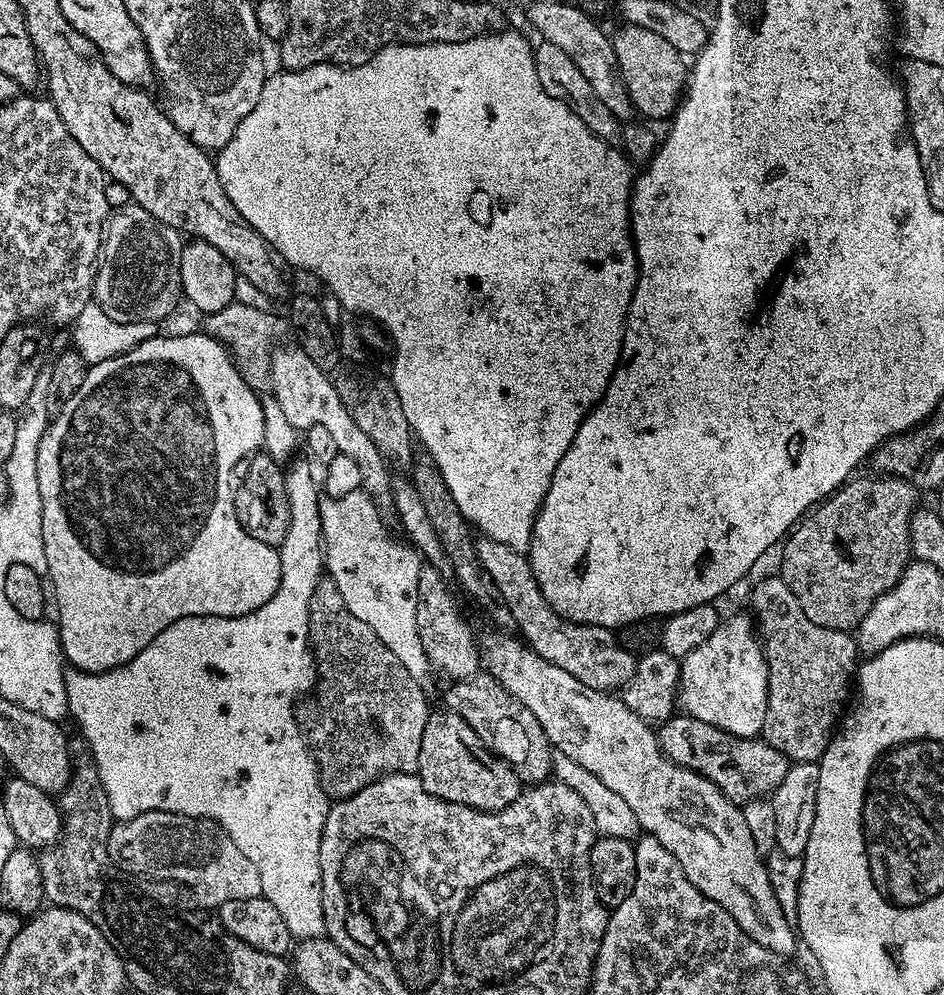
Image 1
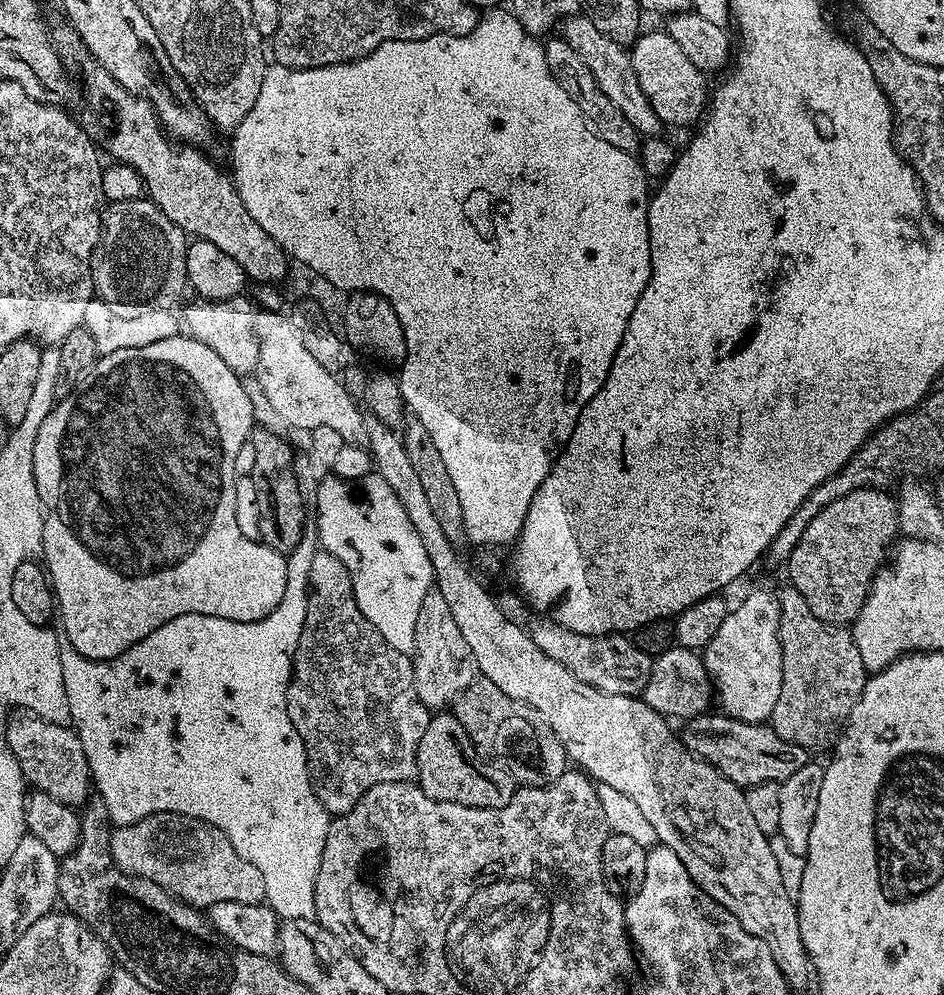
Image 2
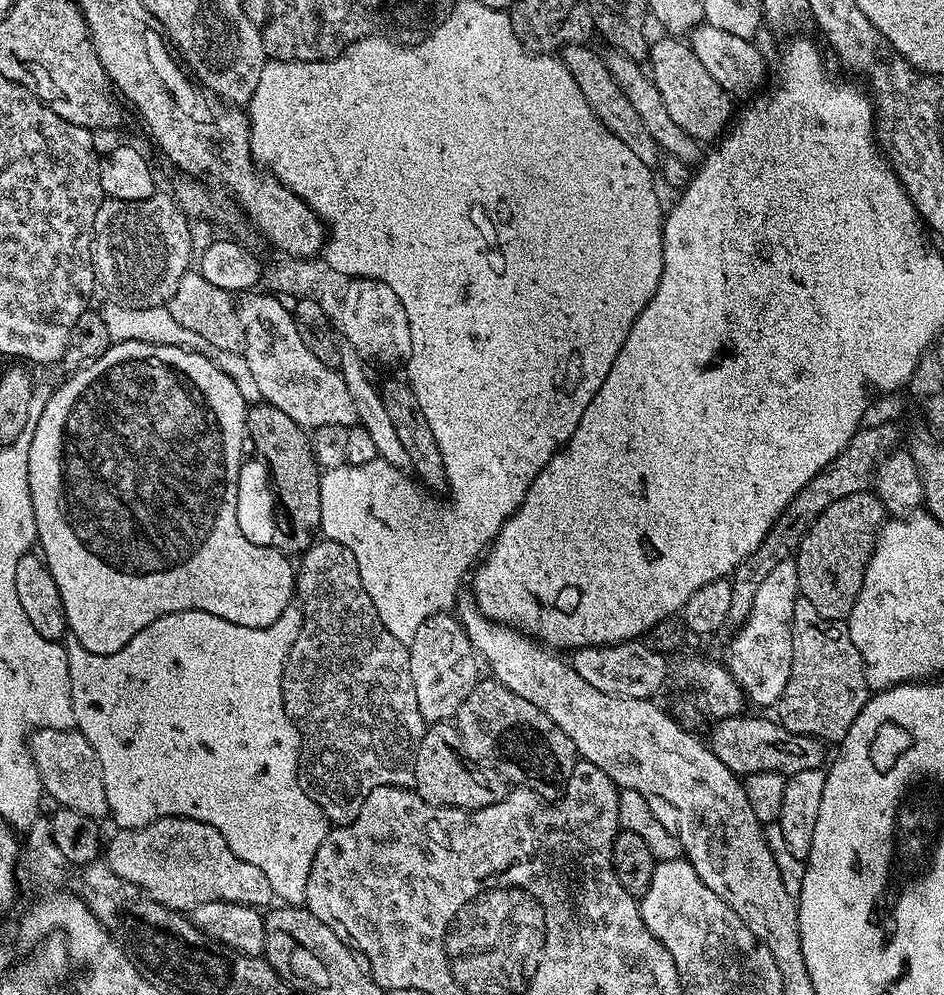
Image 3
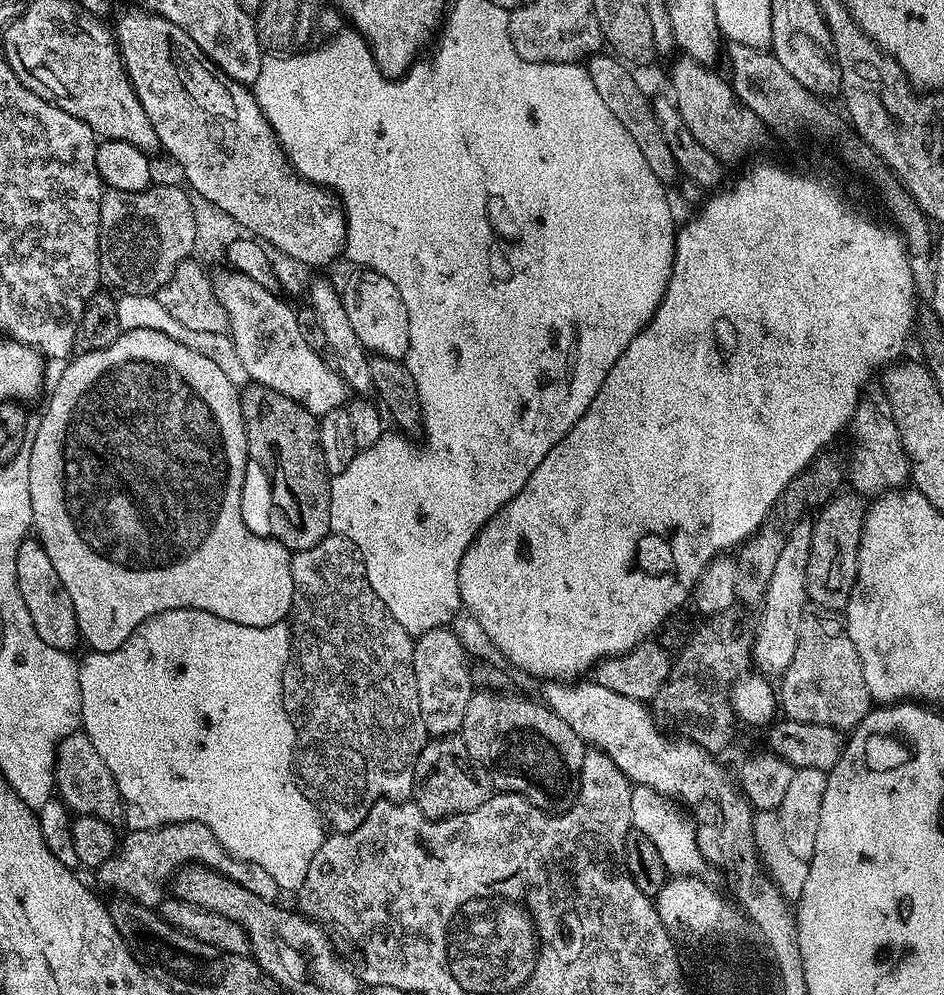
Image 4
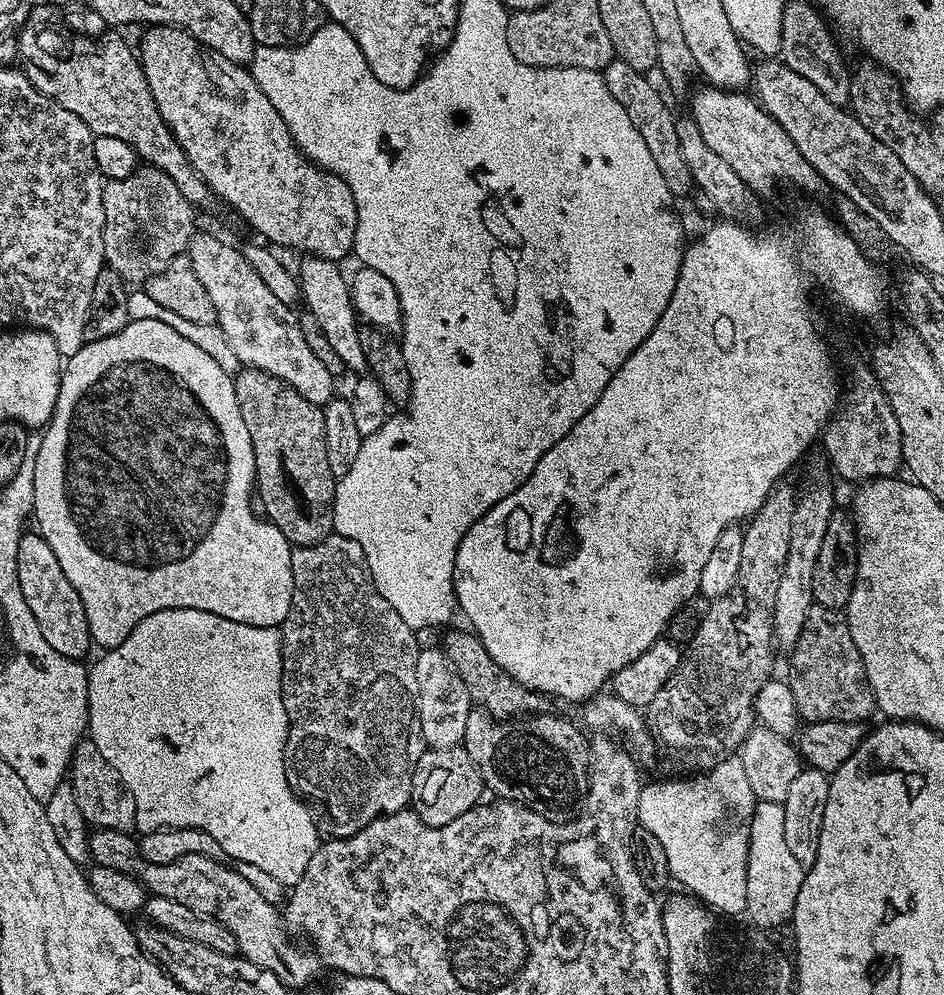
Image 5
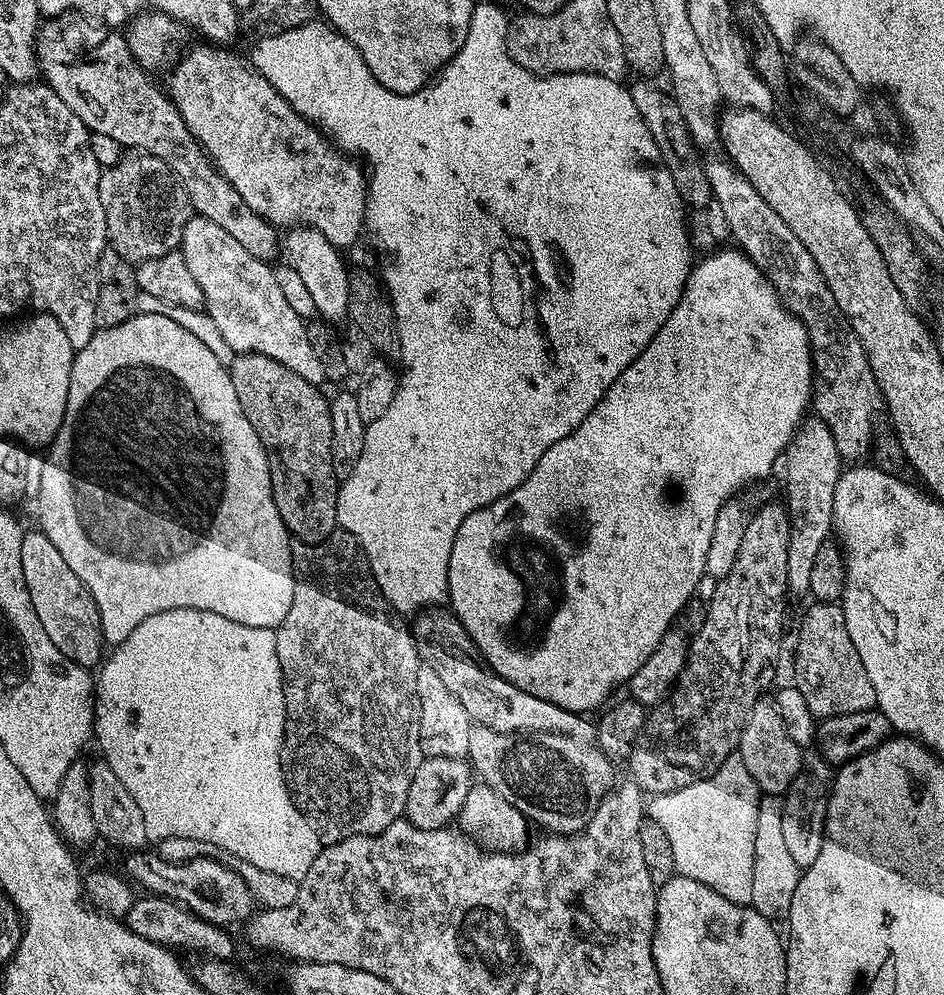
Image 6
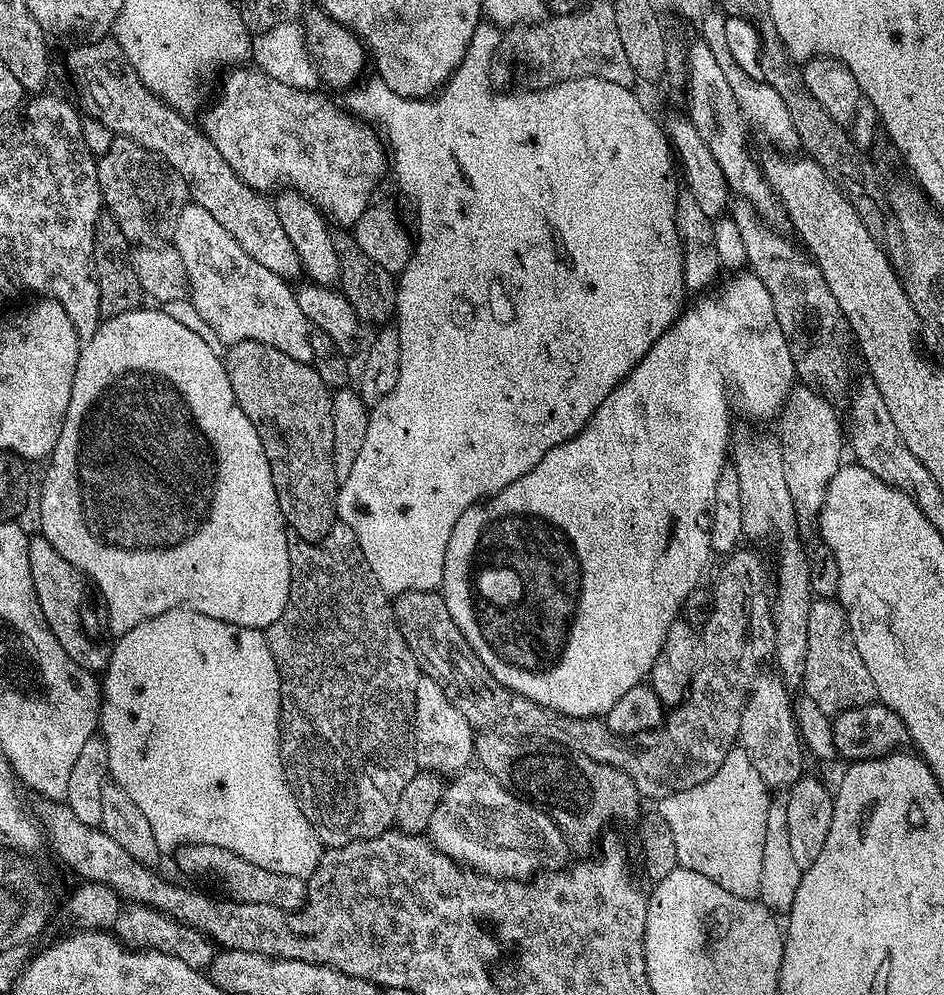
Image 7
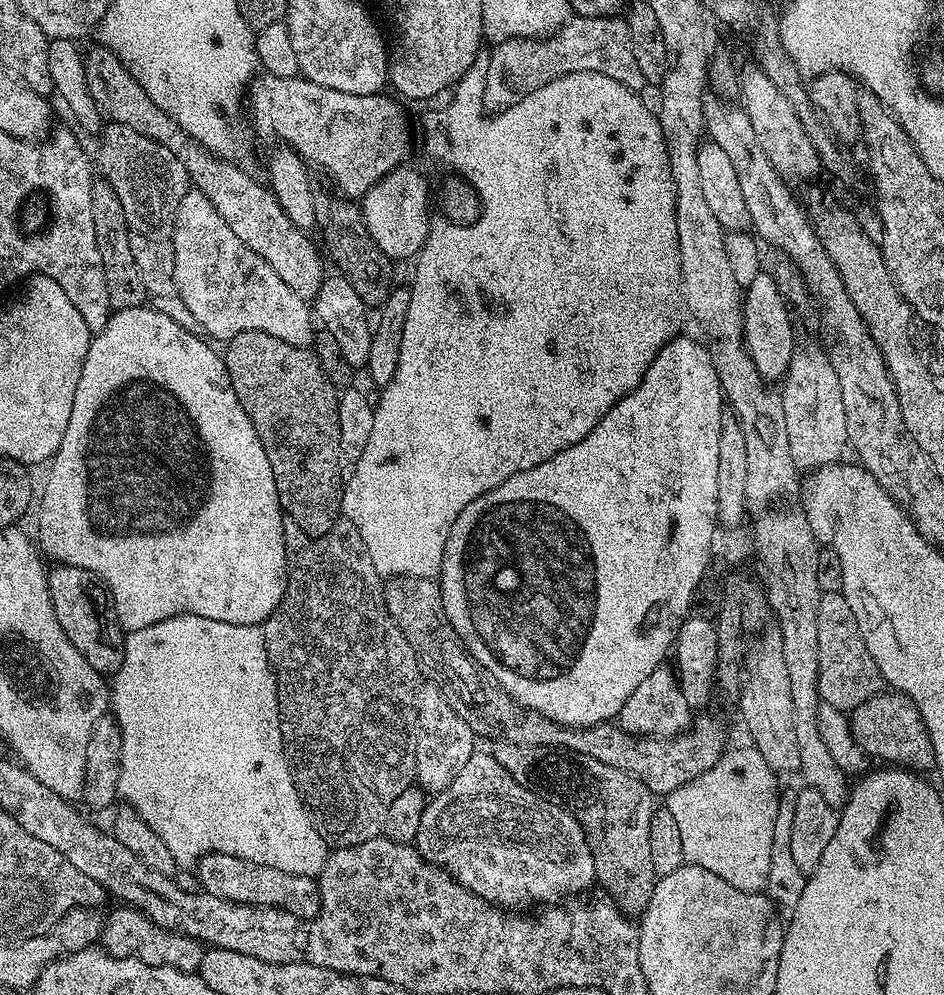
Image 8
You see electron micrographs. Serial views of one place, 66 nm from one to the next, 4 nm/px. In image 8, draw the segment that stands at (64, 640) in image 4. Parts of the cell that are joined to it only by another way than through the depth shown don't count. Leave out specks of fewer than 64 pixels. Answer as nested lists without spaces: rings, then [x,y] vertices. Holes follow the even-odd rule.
[[[56,564],[49,567],[47,573],[50,602],[54,606],[54,614],[56,615],[55,623],[60,624],[65,638],[76,647],[73,648],[75,655],[86,658],[86,662],[90,662],[90,666],[94,666],[94,670],[98,670],[101,676],[111,677],[122,666],[126,633],[121,621],[116,619],[116,609],[112,603],[112,597],[108,595],[107,584],[98,574],[69,564]]]

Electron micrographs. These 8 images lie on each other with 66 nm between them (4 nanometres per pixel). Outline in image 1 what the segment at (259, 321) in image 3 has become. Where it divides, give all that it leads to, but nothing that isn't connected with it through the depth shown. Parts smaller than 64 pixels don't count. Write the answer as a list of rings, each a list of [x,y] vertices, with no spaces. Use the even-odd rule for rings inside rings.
[[[280,346],[273,352],[270,385],[270,391],[273,396],[278,398],[278,406],[282,406],[290,426],[294,426],[298,430],[307,430],[310,426],[319,424],[326,426],[326,430],[334,438],[334,446],[338,446],[340,454],[349,455],[358,464],[363,491],[377,502],[387,501],[390,496],[393,473],[388,472],[387,466],[384,465],[386,457],[380,451],[380,445],[371,440],[366,434],[366,430],[362,430],[362,426],[358,426],[358,422],[354,422],[350,410],[346,410],[346,406],[338,394],[333,377],[318,366],[314,366],[314,362],[310,362],[310,358],[306,358],[306,354],[299,346],[291,347]]]

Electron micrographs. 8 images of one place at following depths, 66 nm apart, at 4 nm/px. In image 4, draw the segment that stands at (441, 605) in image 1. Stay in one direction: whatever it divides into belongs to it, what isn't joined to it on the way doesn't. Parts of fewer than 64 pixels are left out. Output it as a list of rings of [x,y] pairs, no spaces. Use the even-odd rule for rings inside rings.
[[[451,627],[423,632],[414,643],[414,678],[418,686],[418,710],[429,737],[439,738],[459,733],[466,702],[474,691],[472,676],[468,673],[468,656],[464,644],[452,633]]]

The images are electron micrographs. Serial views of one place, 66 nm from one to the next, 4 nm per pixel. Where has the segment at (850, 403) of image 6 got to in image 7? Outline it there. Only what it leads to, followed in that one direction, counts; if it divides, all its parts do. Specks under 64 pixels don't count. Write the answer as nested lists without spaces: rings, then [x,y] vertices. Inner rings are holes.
[[[733,199],[730,215],[742,234],[742,242],[746,242],[747,267],[759,278],[762,286],[770,290],[774,314],[792,347],[797,377],[829,398],[847,397],[853,387],[854,337],[848,319],[842,314],[834,294],[830,294],[830,286],[826,286],[822,270],[795,239],[787,240],[780,230],[765,222],[748,200]]]

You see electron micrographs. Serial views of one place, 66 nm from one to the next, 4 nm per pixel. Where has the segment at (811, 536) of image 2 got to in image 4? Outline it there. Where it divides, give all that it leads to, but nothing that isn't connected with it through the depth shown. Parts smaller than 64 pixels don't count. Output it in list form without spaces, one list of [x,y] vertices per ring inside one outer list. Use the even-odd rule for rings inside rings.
[[[855,491],[846,492],[833,496],[819,509],[820,517],[814,520],[812,527],[810,562],[806,566],[806,590],[809,601],[816,608],[847,609],[850,594],[854,590],[854,582],[858,574],[858,550],[864,529],[866,500]]]

